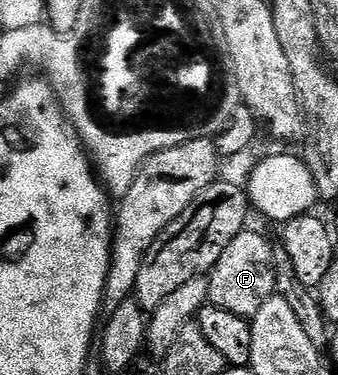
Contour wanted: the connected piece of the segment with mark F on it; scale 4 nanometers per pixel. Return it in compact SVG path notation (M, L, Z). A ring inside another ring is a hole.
M244 228L241 233L227 245L225 252L217 260L217 264L209 271L209 302L210 305L220 306L234 314L240 314L242 318L252 319L265 304L267 298L275 294L273 256L271 255L272 243L267 242L263 234L258 234L252 228Z

